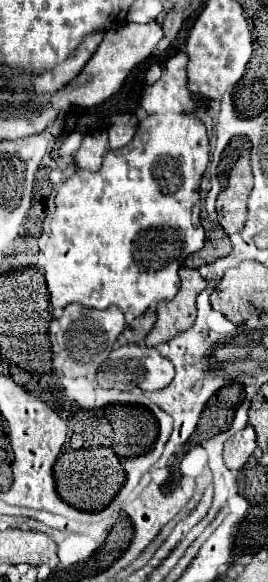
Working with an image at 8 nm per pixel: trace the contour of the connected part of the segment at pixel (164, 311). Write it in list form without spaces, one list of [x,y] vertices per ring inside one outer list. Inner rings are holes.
[[[185,266],[179,270],[179,276],[181,288],[175,298],[157,304],[157,322],[145,338],[147,346],[169,342],[173,336],[187,330],[195,320],[195,298],[207,286],[207,282],[197,270]]]

